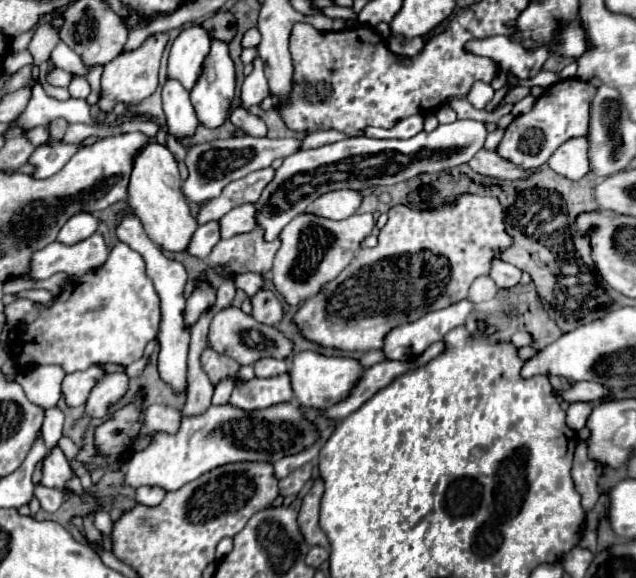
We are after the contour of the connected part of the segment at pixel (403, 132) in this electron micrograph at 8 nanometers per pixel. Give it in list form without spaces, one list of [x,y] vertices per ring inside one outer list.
[[[409,116],[399,120],[393,128],[367,128],[369,138],[411,138],[423,130],[423,116]]]

